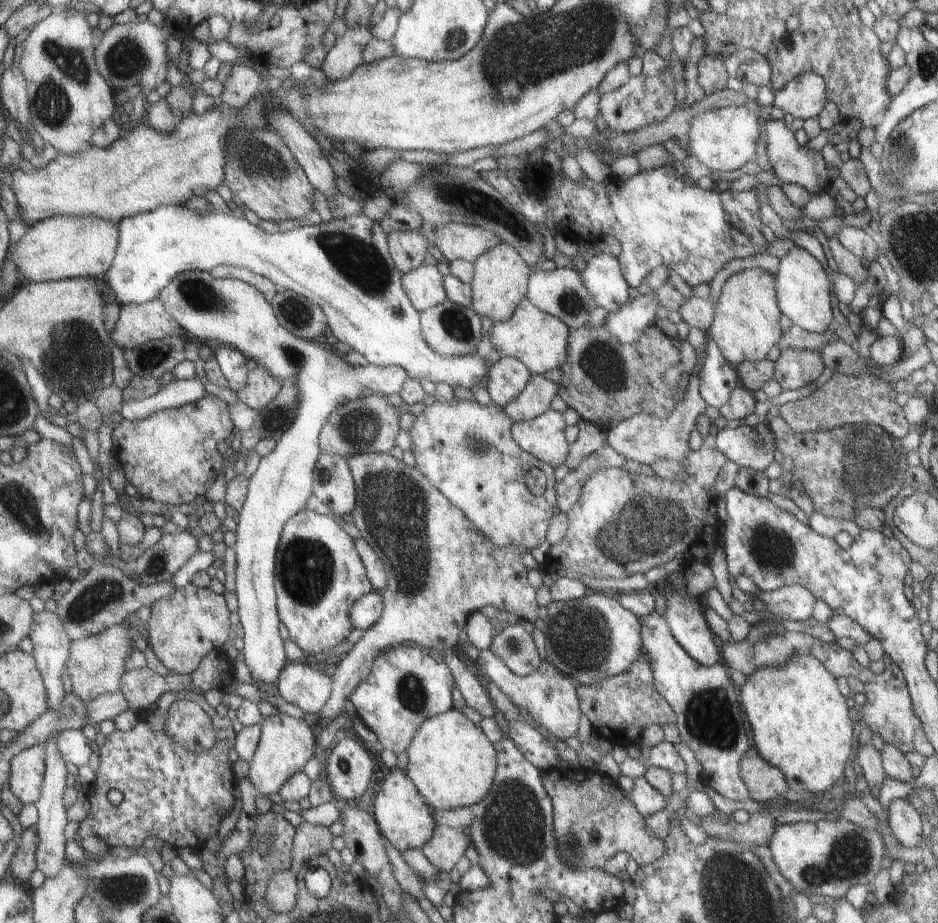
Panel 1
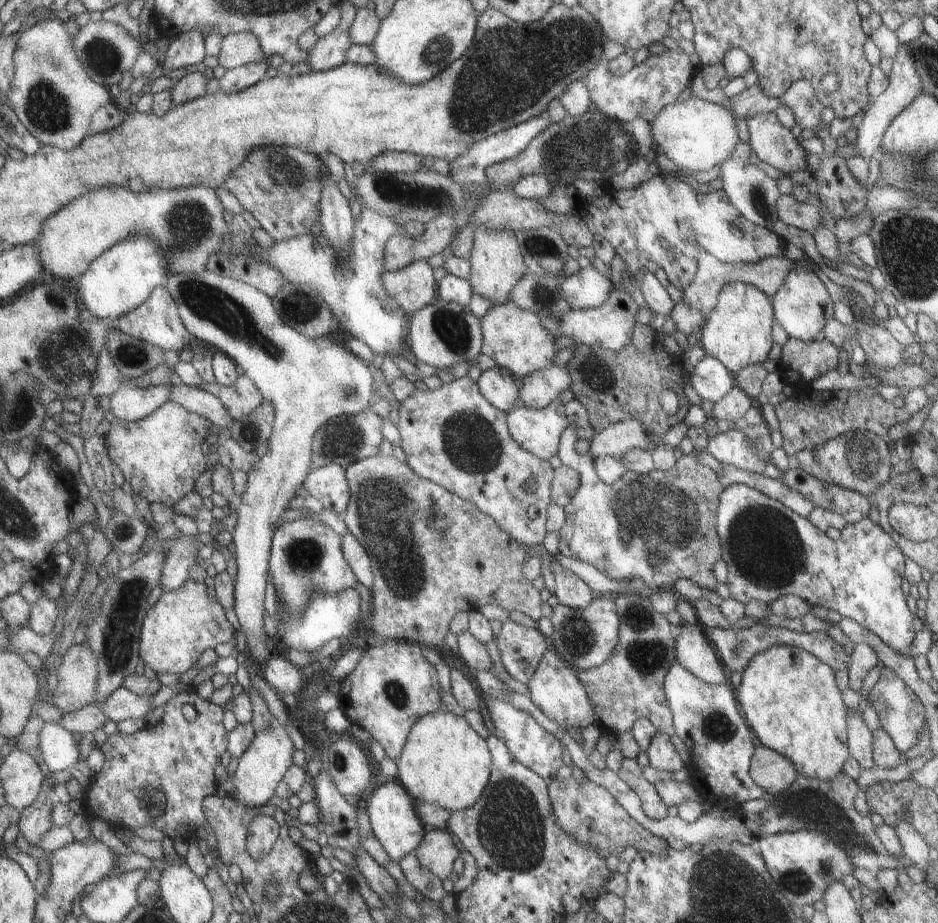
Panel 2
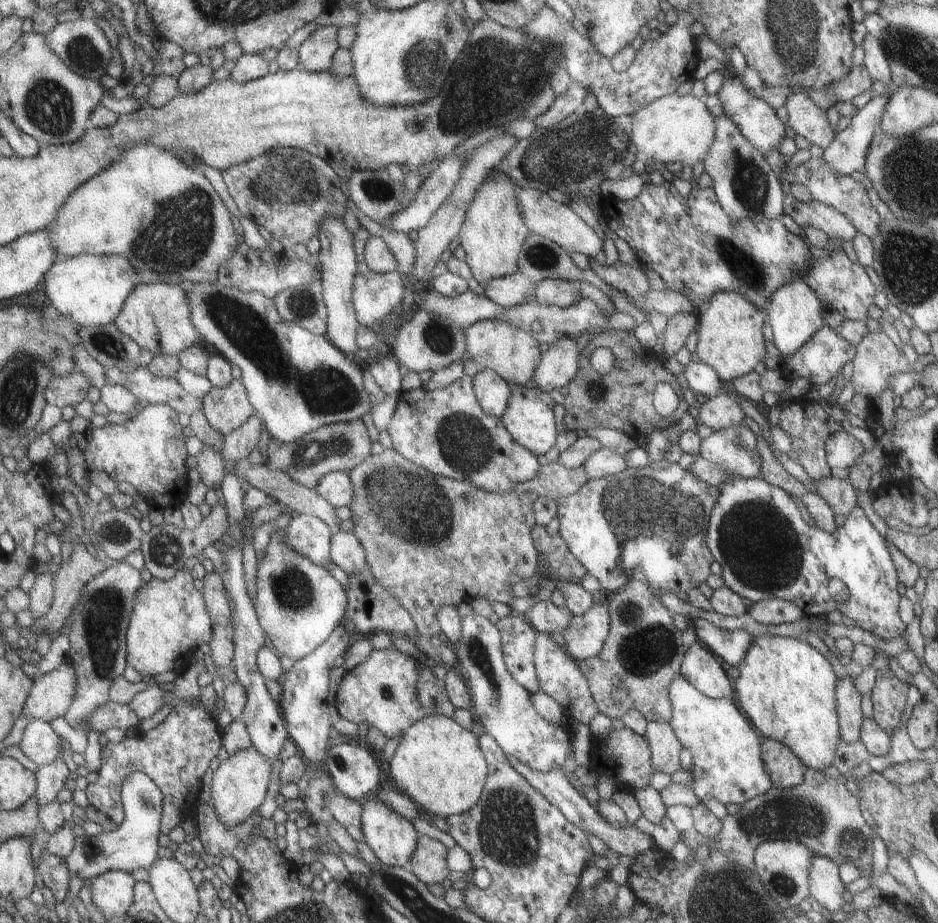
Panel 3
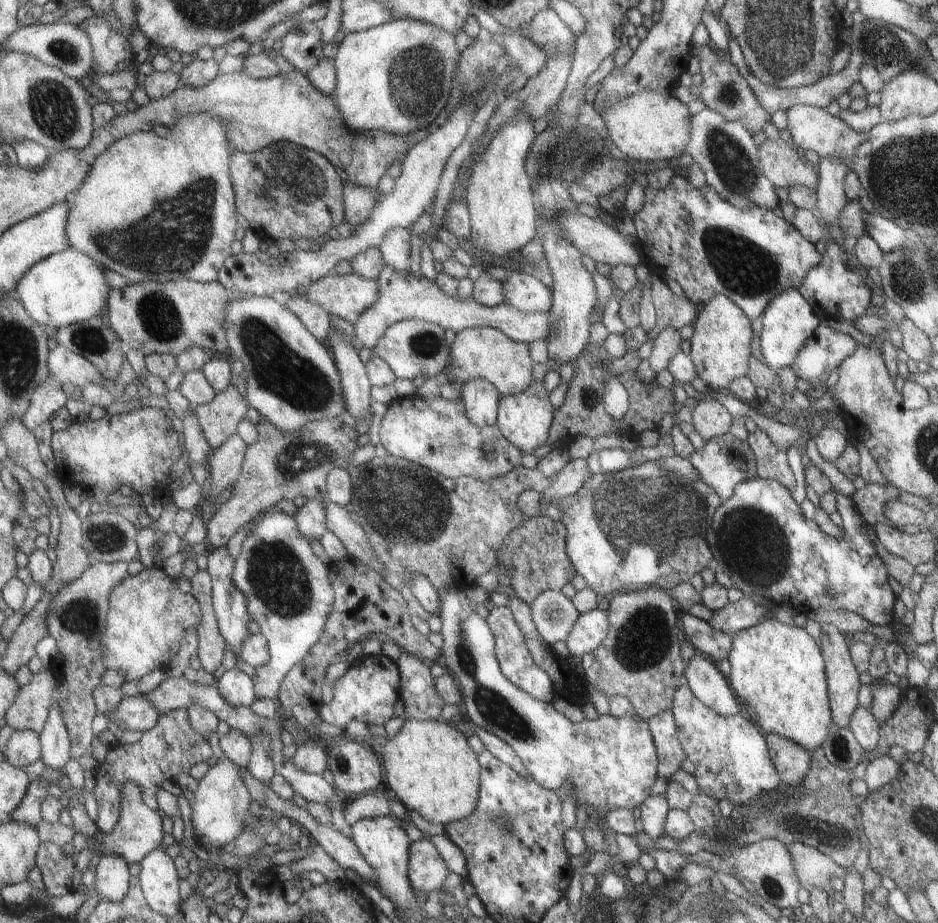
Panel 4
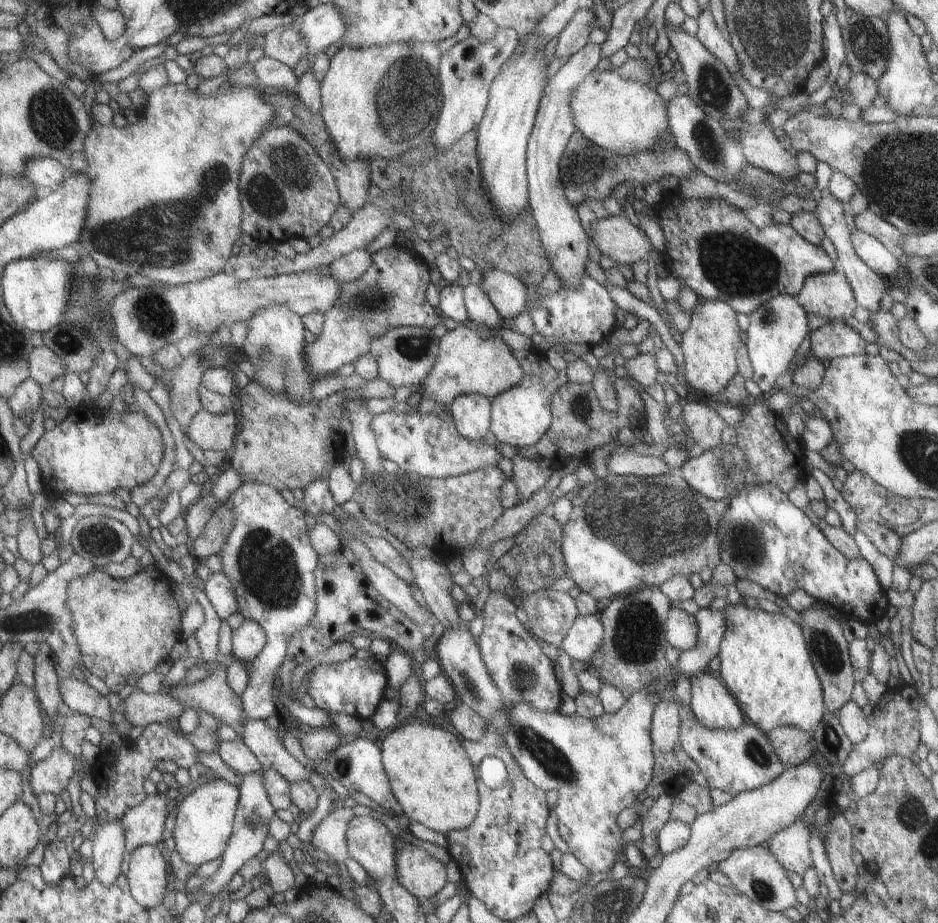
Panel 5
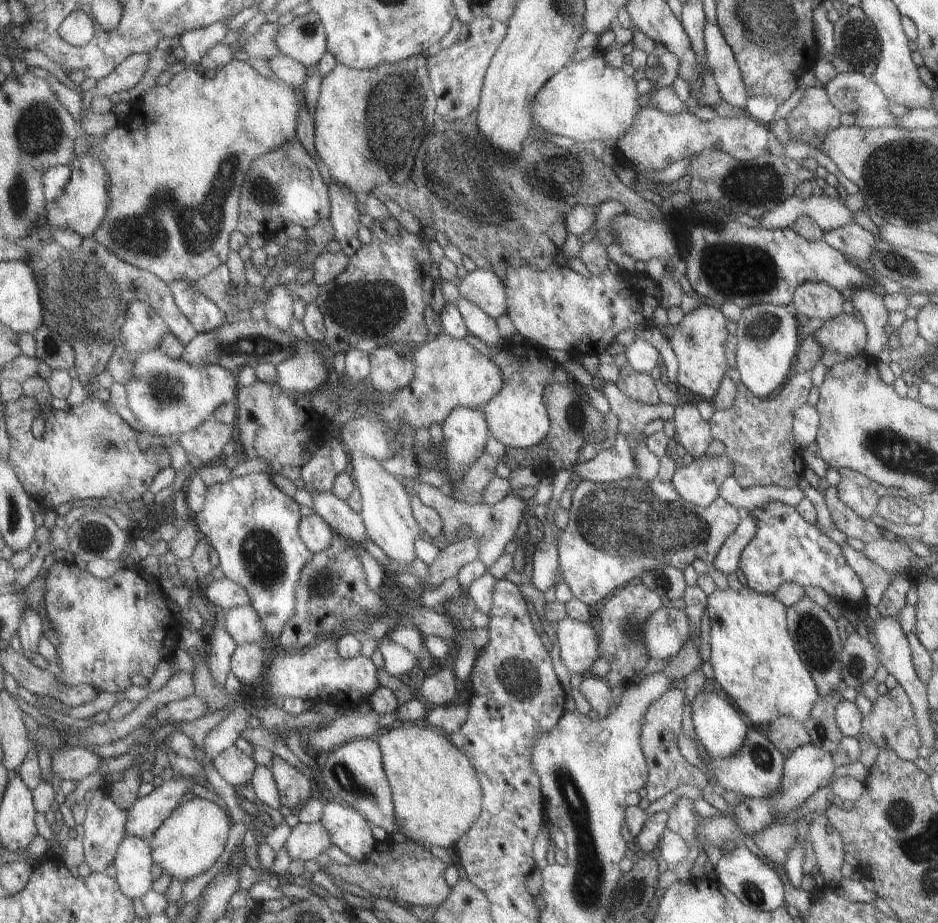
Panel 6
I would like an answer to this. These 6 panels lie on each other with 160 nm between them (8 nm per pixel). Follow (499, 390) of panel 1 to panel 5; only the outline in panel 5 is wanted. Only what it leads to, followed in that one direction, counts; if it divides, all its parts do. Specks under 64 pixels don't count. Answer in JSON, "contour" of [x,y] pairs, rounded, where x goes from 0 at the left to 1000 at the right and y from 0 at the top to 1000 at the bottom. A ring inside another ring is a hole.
{"contour":[[[511,426],[493,427],[480,439],[489,470],[497,476],[511,477],[523,469],[525,432]]]}

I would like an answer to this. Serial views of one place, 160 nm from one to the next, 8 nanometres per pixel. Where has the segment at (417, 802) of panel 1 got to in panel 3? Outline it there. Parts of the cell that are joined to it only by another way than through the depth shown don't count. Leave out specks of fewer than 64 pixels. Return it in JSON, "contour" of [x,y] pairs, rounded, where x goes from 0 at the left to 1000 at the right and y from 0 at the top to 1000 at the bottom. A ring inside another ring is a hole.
{"contour":[[[400,863],[389,868],[386,873],[385,897],[387,906],[389,906],[388,912],[398,922],[402,932],[410,936],[410,938],[433,939],[446,919],[448,908],[448,904],[442,899],[440,891],[437,891],[433,885],[426,884],[413,871],[408,871],[408,867],[402,867]]]}

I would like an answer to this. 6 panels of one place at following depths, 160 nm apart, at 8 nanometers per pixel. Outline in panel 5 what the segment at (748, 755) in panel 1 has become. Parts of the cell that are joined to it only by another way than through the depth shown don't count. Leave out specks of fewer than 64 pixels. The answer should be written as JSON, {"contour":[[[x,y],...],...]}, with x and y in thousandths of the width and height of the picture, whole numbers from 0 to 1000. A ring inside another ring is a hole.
{"contour":[[[832,787],[817,793],[820,806],[837,833],[858,826],[869,815],[866,796],[848,788]]]}

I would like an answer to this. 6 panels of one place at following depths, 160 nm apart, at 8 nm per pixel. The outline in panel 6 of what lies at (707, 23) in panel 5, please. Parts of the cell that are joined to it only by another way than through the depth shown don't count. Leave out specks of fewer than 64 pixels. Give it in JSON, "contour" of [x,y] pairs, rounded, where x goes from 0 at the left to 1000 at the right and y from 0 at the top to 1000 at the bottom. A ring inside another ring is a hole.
{"contour":[[[752,26],[749,30],[752,65],[758,75],[758,82],[767,102],[767,108],[793,119],[797,105],[790,89],[786,69],[780,56],[773,48],[771,39],[762,26]]]}

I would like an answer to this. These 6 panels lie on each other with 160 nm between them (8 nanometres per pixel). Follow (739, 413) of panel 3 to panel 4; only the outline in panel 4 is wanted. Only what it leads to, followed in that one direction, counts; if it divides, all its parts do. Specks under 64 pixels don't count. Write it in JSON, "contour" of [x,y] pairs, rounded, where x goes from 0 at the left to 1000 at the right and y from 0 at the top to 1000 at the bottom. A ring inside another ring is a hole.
{"contour":[[[752,431],[735,439],[738,446],[737,460],[749,478],[776,467],[780,452],[767,434]]]}

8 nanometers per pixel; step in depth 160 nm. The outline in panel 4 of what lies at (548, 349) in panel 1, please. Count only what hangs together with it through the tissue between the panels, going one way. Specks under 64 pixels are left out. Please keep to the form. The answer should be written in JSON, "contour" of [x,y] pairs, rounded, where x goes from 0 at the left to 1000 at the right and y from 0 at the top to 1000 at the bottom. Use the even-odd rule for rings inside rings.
{"contour":[[[500,354],[481,362],[480,395],[471,403],[477,414],[497,414],[517,411],[525,414],[537,430],[560,424],[566,412],[566,388],[562,384],[562,372],[547,371],[535,358],[523,354]]]}

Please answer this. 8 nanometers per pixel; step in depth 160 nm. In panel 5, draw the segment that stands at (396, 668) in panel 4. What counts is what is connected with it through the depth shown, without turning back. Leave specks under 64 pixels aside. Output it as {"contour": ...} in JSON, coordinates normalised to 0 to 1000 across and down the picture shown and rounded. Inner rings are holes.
{"contour":[[[400,710],[390,714],[381,711],[368,717],[350,720],[340,718],[327,728],[327,751],[335,757],[340,768],[351,772],[368,772],[387,780],[398,778],[410,758],[410,745],[415,743],[412,718]]]}

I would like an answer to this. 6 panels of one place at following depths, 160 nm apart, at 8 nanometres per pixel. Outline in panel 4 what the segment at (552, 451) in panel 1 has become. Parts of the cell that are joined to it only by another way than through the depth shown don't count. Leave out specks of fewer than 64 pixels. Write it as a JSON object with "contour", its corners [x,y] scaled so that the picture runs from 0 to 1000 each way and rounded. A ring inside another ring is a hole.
{"contour":[[[569,414],[555,424],[546,428],[538,428],[533,436],[529,460],[536,472],[554,486],[558,492],[566,491],[574,483],[581,481],[588,454],[590,442],[583,436],[583,425],[577,415]]]}

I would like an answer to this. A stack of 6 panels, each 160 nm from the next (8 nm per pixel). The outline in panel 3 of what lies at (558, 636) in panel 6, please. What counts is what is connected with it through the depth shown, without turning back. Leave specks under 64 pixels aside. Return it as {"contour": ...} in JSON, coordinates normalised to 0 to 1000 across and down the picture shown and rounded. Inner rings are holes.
{"contour":[[[631,654],[619,666],[609,666],[607,676],[600,683],[601,706],[613,717],[634,711],[646,693],[650,670],[648,657]]]}

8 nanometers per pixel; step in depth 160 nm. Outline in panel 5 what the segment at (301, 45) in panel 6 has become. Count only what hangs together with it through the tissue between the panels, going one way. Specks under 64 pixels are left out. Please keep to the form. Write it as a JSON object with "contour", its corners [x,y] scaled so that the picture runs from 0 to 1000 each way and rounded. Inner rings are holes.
{"contour":[[[355,2],[329,9],[316,23],[321,25],[321,37],[326,41],[328,59],[334,63],[353,48],[362,48],[371,34],[367,15]]]}

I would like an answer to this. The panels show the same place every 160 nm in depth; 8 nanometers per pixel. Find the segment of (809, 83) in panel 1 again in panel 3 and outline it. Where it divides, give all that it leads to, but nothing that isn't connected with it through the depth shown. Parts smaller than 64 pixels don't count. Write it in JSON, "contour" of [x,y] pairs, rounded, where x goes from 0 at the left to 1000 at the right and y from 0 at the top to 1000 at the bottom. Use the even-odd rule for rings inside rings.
{"contour":[[[854,98],[841,102],[836,116],[839,134],[848,146],[860,152],[864,158],[870,157],[876,163],[886,155],[892,143],[891,138],[882,132],[878,120],[867,113]]]}

